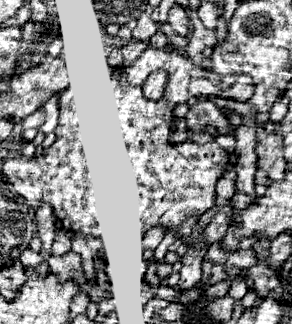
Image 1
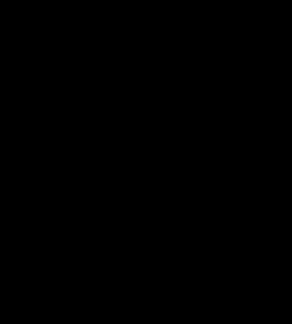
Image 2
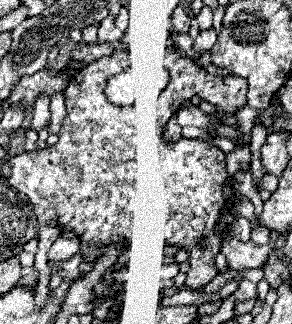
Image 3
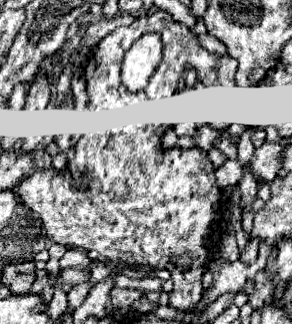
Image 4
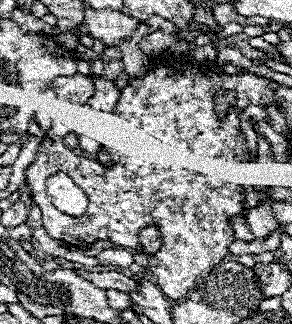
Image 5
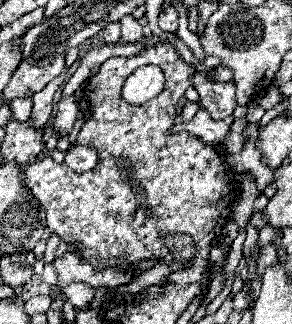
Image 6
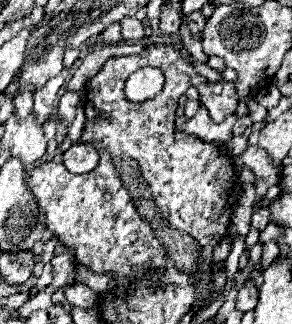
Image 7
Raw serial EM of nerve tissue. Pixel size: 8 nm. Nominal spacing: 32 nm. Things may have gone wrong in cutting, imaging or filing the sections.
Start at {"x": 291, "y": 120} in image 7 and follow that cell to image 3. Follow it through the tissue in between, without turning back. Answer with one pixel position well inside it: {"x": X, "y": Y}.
{"x": 275, "y": 156}

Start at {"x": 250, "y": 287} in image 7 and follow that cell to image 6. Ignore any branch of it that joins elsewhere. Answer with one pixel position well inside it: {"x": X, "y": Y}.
{"x": 244, "y": 300}

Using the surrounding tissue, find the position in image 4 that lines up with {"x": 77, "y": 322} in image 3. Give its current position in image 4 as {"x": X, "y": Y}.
{"x": 94, "y": 323}

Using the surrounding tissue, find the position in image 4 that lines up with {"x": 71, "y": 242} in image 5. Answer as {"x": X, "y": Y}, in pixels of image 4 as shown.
{"x": 92, "y": 59}

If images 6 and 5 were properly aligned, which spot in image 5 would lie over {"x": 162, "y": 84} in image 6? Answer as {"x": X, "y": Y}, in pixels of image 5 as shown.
{"x": 62, "y": 174}

